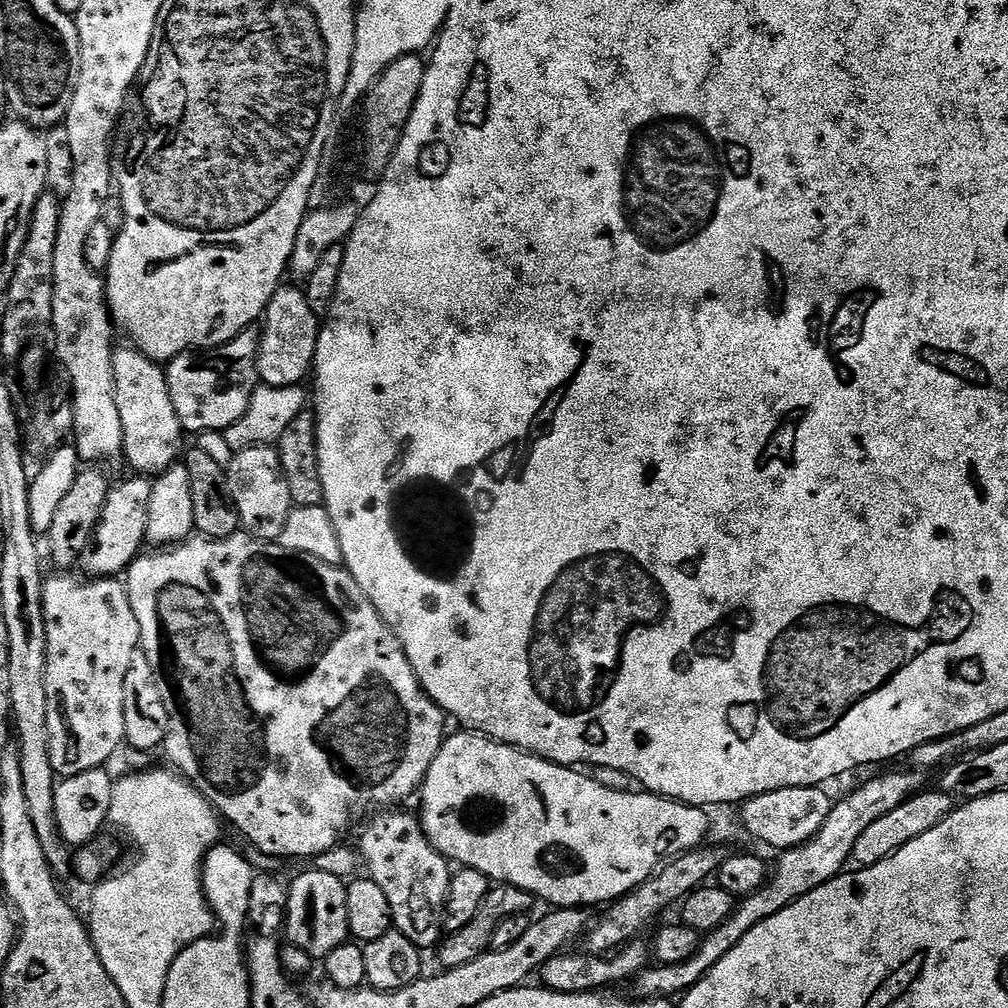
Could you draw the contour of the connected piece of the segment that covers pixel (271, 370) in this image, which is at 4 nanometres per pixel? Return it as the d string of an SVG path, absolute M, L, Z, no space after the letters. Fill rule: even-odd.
M281 286L277 288L276 293L270 298L268 309L264 311L262 317L262 331L260 332L260 356L256 359L256 370L259 379L263 383L277 388L278 386L294 386L295 384L303 385L304 379L309 379L310 373L314 368L316 358L316 343L320 337L322 327L321 321L310 310L310 302L306 302L303 291L299 287L287 288Z

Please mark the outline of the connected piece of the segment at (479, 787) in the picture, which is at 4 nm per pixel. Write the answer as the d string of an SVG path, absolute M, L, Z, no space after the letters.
M460 730L457 736L449 735L445 739L427 776L424 777L422 785L424 797L421 798L420 809L418 809L420 822L424 826L424 833L427 834L429 842L443 856L447 856L449 861L456 863L457 860L457 865L478 870L486 874L489 881L518 886L524 892L529 892L537 901L545 900L548 906L556 908L579 908L589 906L588 904L607 906L613 900L619 900L626 893L635 890L642 882L649 880L652 873L661 867L665 858L690 852L705 843L708 826L703 807L681 804L679 800L668 800L664 796L657 796L647 790L639 792L606 790L606 786L598 786L598 782L592 779L591 775L584 773L583 776L580 772L583 771L572 766L552 764L548 760L541 760L540 757L530 752L522 752L510 744L501 744L498 740L490 740L471 730Z

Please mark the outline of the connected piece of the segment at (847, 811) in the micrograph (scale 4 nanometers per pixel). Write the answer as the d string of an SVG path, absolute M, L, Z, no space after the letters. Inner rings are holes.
M919 770L907 771L908 772L888 772L876 777L874 780L866 781L861 788L854 789L849 796L844 796L841 800L837 799L835 803L833 803L826 822L822 824L822 830L820 830L814 838L807 840L804 844L800 844L797 848L783 849L783 851L777 855L780 857L776 860L776 868L774 864L769 878L764 885L754 894L743 897L743 899L737 903L736 909L732 911L730 918L728 918L722 926L718 926L718 930L707 933L707 935L701 939L700 948L689 960L681 964L645 967L644 971L631 981L630 987L636 991L633 993L642 1000L659 1000L661 998L676 998L683 993L689 992L714 965L722 962L722 958L726 954L730 954L730 950L734 950L734 946L738 946L738 942L742 942L742 938L746 938L746 934L750 934L750 930L754 930L754 926L758 926L758 922L766 922L766 918L770 918L774 914L786 910L788 904L793 904L798 898L810 894L810 890L818 890L818 886L822 886L826 882L834 879L835 876L839 876L841 872L849 867L852 859L852 851L854 850L854 842L858 842L858 838L861 837L863 832L869 828L873 822L878 822L878 818L882 818L884 815L898 810L898 806L902 806L902 802L906 802L910 797L916 795L917 792L925 791L925 773Z

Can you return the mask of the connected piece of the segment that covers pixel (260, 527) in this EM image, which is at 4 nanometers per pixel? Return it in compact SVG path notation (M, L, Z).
M265 446L263 448L247 448L246 450L242 450L241 452L235 453L231 457L232 461L227 461L226 471L228 473L228 493L230 494L230 498L234 502L234 506L238 510L238 518L240 519L240 526L243 531L247 532L248 535L252 536L256 540L267 540L269 542L279 541L280 535L282 534L282 526L286 526L286 518L289 514L292 513L293 510L293 502L290 498L290 486L286 486L286 478L284 477L284 473L280 471L280 453L277 451L275 447Z

